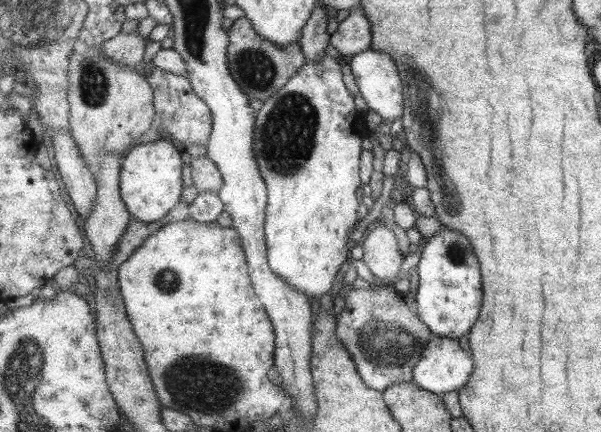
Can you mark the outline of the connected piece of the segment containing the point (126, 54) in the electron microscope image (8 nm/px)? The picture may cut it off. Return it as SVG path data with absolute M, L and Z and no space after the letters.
M138 31L120 33L112 40L107 40L102 44L103 54L116 64L140 68L143 66L142 60L146 54L147 40L148 37L144 39Z

